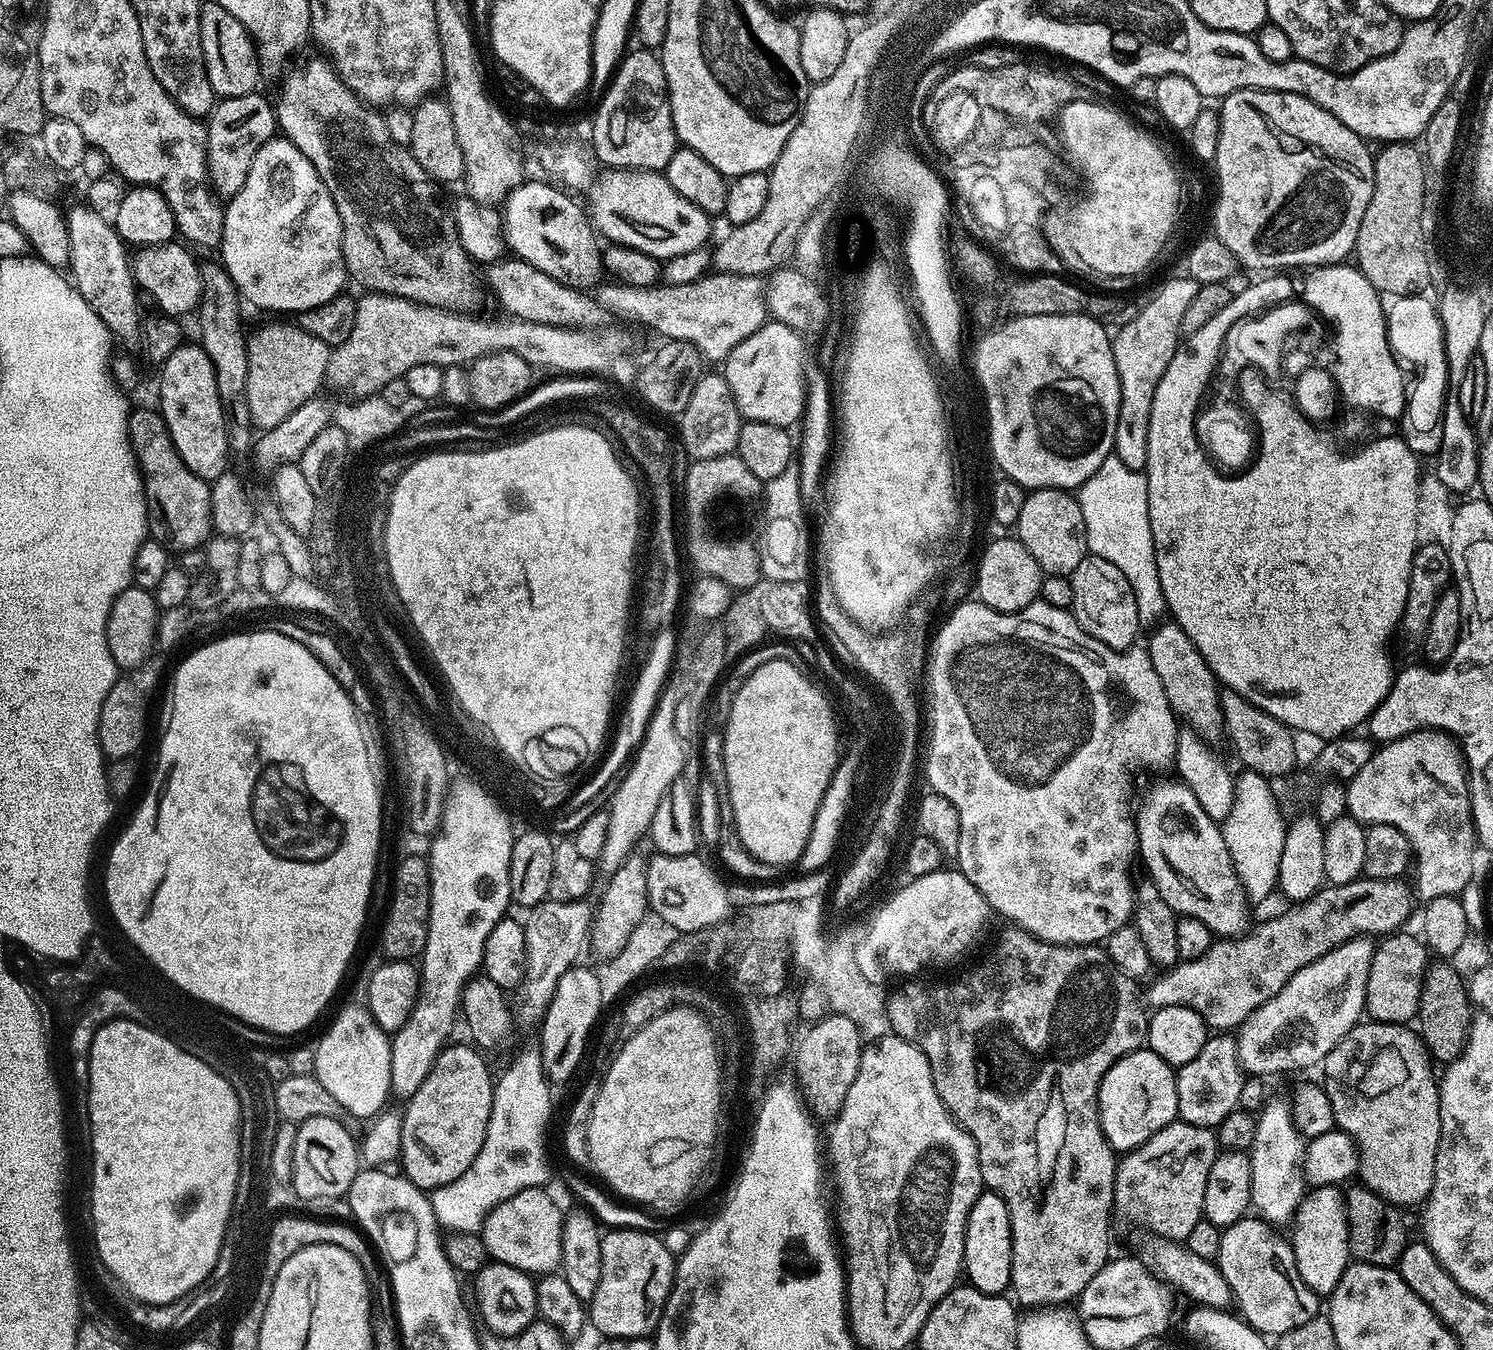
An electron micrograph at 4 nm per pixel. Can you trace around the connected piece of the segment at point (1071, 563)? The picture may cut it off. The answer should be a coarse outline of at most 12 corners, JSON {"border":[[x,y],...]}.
{"border":[[1029,491],[1014,532],[1040,571],[1071,577],[1089,555],[1082,506]]}

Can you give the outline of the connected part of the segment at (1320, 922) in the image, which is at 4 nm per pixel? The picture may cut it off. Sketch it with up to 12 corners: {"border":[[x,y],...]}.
{"border":[[1403,879],[1328,884],[1146,988],[1236,1030],[1298,970],[1403,929]]}

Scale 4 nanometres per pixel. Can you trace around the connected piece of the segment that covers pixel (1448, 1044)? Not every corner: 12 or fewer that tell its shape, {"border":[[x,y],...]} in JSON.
{"border":[[1448,962],[1424,971],[1418,1031],[1447,1066],[1468,1041],[1474,1005]]}

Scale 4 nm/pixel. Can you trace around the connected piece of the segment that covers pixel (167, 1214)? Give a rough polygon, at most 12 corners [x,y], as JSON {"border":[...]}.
{"border":[[132,1020],[94,1034],[96,1248],[129,1297],[211,1274],[231,1082]]}

